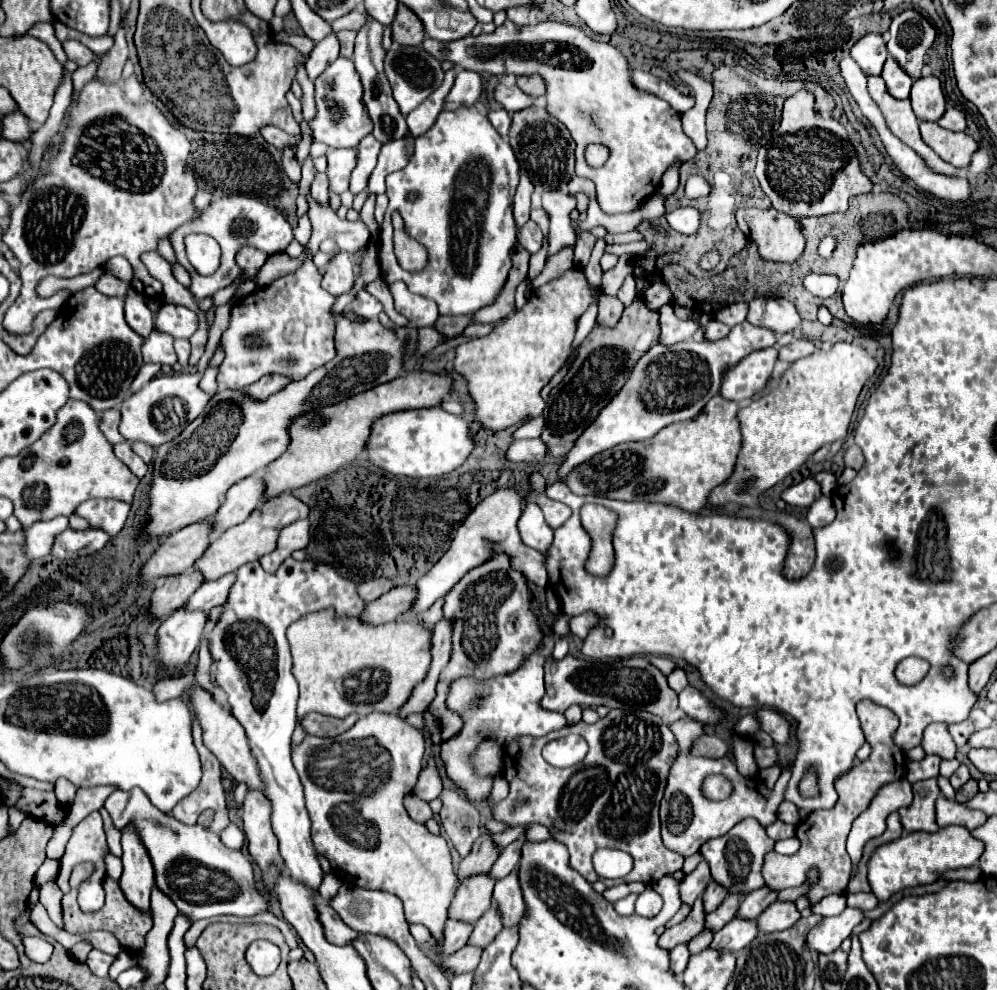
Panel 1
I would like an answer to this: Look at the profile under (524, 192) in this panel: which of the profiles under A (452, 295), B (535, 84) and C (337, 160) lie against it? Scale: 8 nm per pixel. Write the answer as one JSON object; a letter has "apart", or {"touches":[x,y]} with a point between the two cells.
{"A":{"touches":[512,202]},"B":"apart","C":"apart"}

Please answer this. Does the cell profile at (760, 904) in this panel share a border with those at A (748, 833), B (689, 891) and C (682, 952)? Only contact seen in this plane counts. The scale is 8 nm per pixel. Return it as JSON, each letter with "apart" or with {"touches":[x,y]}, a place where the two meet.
{"A":{"touches":[754,889]},"B":"apart","C":"apart"}

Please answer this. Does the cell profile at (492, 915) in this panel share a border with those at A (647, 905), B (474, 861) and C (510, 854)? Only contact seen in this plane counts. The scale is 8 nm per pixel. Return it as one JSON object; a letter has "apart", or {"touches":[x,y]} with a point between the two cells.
{"A":"apart","B":"apart","C":"apart"}

